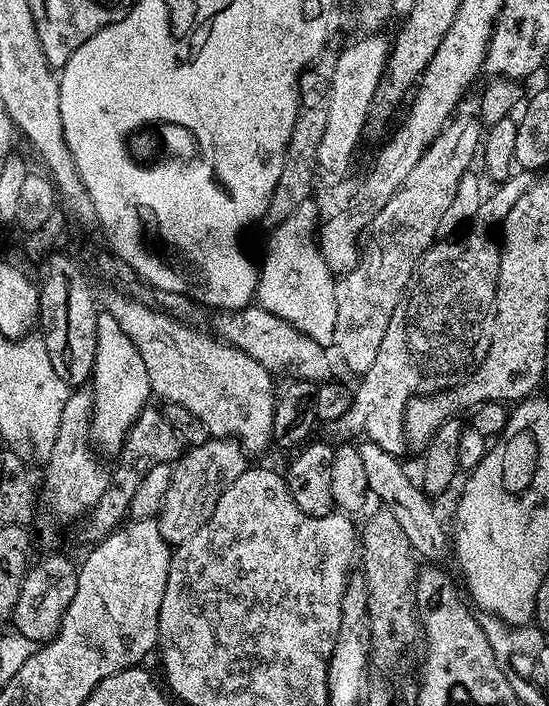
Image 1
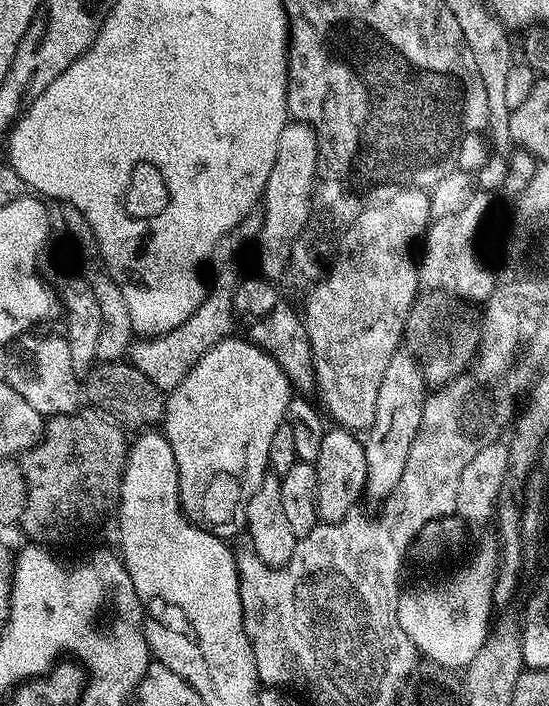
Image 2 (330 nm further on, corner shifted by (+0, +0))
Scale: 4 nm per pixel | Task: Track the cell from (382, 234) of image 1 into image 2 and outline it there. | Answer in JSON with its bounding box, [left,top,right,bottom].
[302,186,433,434]

